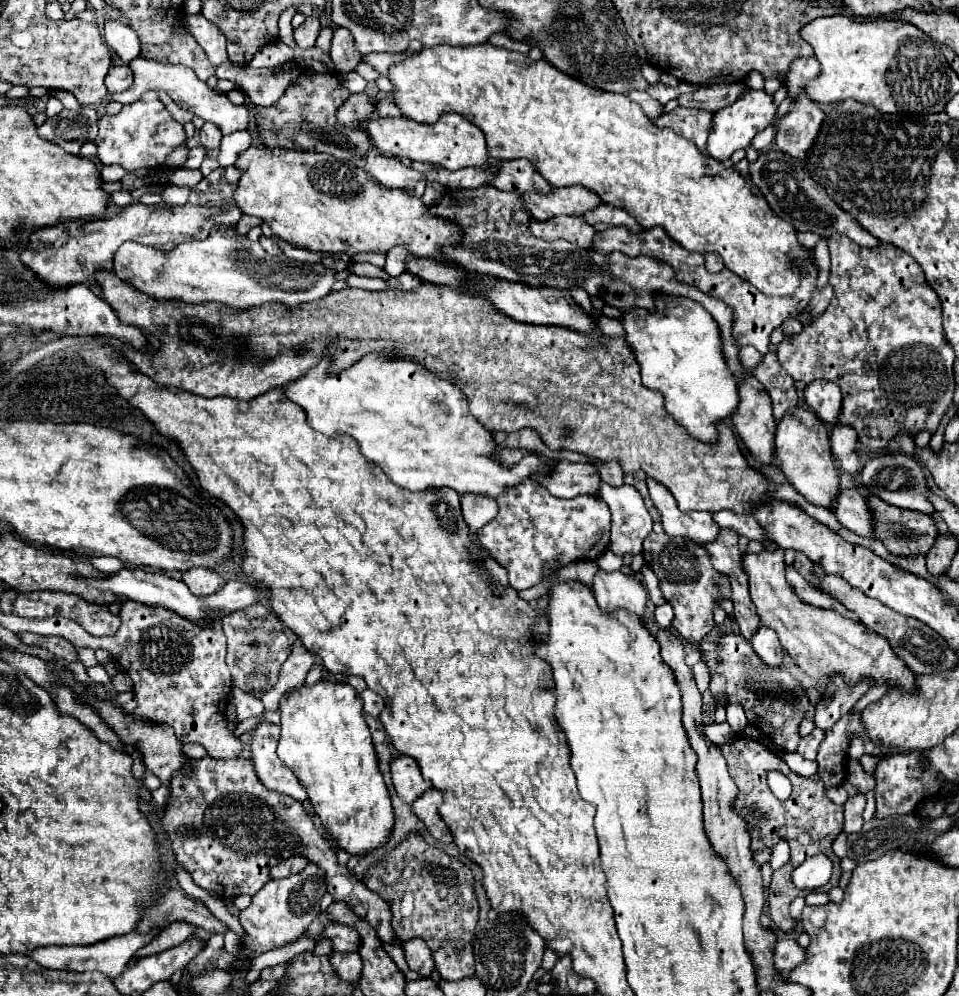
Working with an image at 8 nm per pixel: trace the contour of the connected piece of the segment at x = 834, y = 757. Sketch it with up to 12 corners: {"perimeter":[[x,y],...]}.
{"perimeter":[[853,710],[825,732],[817,752],[827,788],[845,782],[845,756],[853,736],[865,740],[861,714]]}

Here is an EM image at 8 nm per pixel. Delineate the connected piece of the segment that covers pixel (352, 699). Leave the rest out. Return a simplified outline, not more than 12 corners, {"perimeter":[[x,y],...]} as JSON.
{"perimeter":[[281,698],[277,756],[349,854],[385,846],[389,790],[361,700]]}

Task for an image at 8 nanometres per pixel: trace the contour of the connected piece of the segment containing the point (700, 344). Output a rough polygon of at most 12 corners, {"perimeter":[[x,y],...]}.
{"perimeter":[[657,294],[619,320],[643,384],[715,442],[737,380],[699,302]]}

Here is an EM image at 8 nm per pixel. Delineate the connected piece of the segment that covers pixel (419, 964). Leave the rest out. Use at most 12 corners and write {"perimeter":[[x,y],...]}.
{"perimeter":[[421,938],[403,942],[411,970],[423,978],[435,970],[435,960]]}

